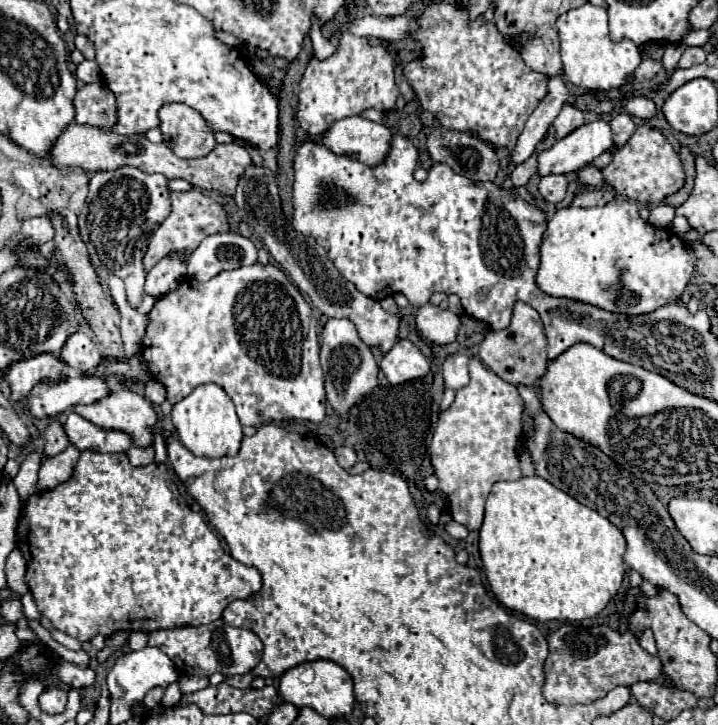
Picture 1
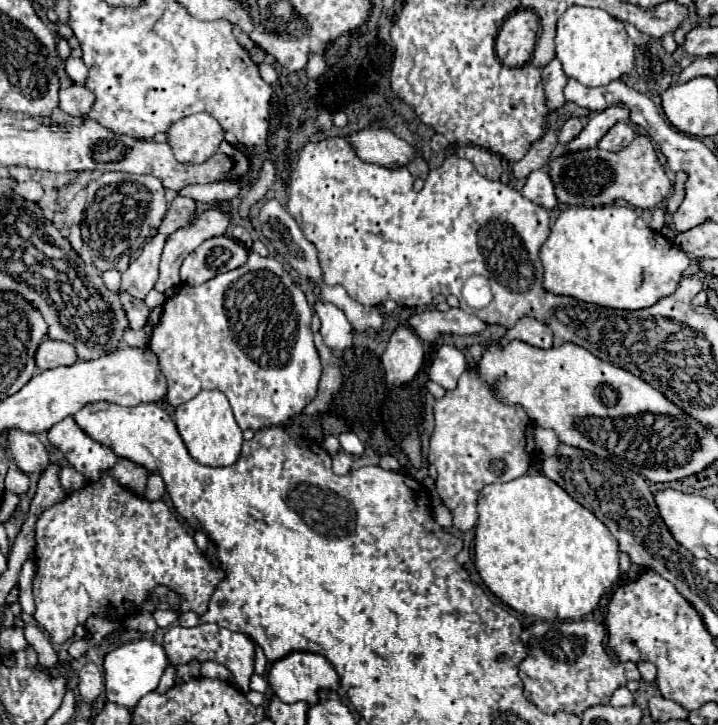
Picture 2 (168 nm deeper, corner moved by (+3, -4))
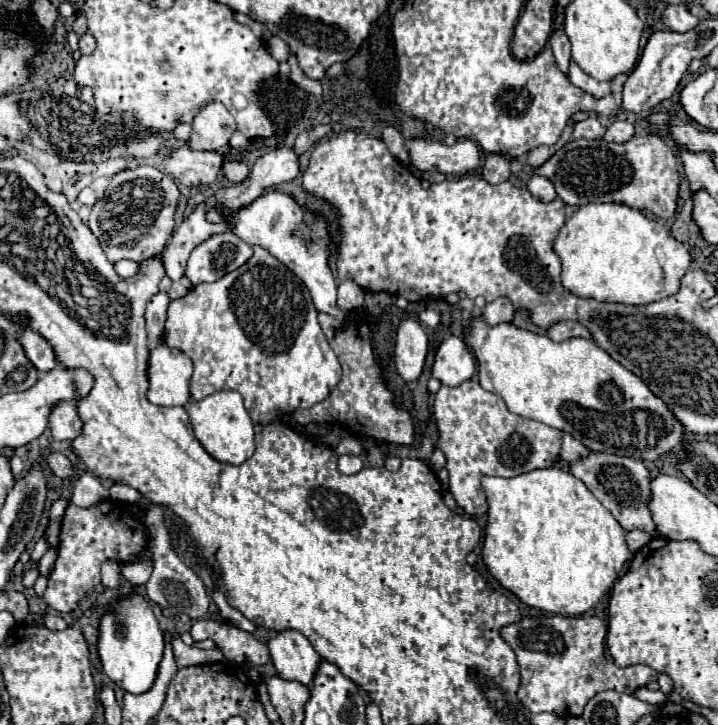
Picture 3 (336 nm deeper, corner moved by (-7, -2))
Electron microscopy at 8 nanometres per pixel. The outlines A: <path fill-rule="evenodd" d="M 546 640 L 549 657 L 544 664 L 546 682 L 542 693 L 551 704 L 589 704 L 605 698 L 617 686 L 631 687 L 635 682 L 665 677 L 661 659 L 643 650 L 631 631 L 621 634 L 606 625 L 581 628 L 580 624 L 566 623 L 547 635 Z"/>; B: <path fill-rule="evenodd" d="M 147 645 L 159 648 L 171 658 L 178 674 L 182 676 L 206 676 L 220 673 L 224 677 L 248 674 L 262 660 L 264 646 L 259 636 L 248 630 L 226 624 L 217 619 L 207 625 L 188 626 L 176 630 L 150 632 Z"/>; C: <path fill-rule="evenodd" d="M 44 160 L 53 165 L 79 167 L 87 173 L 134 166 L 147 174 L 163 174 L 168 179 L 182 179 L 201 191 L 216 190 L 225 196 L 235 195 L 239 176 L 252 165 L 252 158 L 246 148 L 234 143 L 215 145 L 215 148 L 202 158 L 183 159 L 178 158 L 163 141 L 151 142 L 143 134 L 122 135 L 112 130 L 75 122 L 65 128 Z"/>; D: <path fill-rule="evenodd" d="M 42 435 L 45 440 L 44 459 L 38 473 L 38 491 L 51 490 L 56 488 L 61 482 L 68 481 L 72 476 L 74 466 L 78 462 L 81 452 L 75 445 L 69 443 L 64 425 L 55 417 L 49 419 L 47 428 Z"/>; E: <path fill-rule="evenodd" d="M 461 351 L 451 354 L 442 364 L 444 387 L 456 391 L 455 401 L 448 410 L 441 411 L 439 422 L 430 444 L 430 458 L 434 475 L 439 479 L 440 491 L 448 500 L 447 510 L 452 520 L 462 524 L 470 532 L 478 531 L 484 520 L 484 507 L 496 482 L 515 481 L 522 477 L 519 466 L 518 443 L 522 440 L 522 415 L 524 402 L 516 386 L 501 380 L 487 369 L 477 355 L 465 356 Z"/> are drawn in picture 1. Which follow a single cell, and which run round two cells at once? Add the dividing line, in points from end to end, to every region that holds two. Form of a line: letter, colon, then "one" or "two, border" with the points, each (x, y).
A: one
B: one
C: one
D: two, border (69, 445), (59, 453), (44, 457)
E: two, border (471, 356), (468, 361), (469, 381), (463, 387), (455, 390)

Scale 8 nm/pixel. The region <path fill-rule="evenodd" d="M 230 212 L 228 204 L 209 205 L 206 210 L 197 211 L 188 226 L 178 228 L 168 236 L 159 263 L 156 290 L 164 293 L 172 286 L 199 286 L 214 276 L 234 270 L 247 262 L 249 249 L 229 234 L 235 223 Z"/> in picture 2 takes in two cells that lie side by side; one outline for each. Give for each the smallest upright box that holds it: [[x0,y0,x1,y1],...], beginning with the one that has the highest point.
[[155,204,235,292],[179,233,249,286]]

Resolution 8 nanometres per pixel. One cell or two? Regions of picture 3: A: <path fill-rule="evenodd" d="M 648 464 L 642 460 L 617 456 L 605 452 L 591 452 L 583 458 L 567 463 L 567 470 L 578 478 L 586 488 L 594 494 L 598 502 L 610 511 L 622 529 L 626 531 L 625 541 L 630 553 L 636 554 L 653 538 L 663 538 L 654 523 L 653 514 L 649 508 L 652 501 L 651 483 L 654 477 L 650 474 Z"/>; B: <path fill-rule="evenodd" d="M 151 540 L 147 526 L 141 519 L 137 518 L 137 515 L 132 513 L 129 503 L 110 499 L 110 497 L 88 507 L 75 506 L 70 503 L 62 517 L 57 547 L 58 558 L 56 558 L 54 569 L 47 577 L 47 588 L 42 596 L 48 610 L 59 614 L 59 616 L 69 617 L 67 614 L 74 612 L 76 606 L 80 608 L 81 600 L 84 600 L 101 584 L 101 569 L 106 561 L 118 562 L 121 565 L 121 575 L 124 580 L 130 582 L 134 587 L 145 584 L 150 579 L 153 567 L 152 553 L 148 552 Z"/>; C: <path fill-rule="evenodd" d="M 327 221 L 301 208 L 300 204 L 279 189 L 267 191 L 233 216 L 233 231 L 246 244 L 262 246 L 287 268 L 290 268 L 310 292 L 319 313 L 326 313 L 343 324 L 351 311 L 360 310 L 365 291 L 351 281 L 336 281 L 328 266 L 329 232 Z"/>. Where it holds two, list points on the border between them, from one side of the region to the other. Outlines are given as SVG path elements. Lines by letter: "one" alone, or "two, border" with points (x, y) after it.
A: two, border (627, 532), (632, 529), (639, 529), (645, 532), (650, 539)
B: two, border (147, 552), (138, 560), (121, 565)
C: two, border (338, 282), (336, 285), (336, 302), (344, 309), (350, 311)

